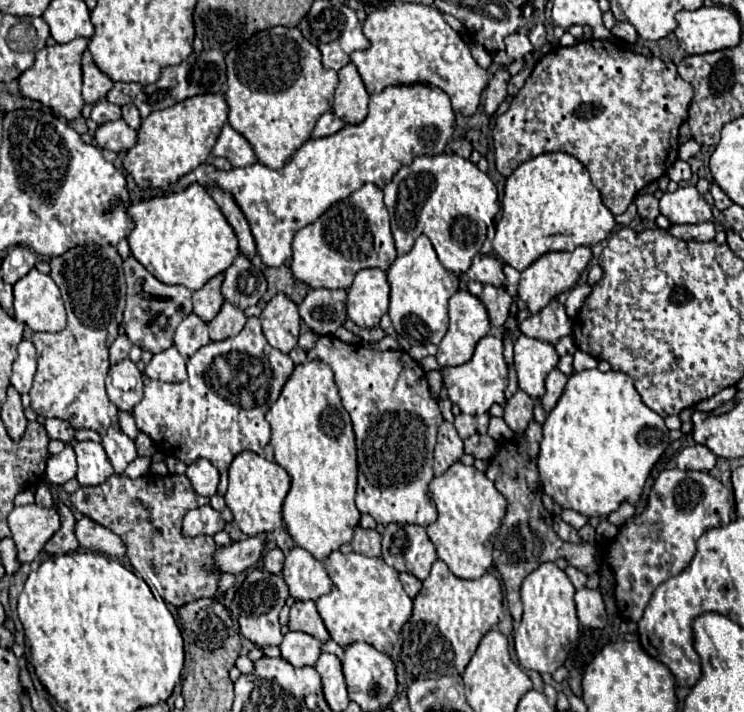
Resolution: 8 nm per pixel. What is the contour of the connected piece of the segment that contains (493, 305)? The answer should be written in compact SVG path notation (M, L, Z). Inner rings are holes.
M468 282L466 290L476 298L480 298L480 302L486 306L492 326L504 326L504 322L508 320L508 308L512 302L512 298L506 294L504 288L496 288L480 282Z

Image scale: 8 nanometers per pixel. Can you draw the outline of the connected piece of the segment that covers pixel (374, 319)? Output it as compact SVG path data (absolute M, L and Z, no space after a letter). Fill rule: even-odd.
M360 270L348 290L348 318L360 328L376 328L388 312L388 292L390 284L384 270Z

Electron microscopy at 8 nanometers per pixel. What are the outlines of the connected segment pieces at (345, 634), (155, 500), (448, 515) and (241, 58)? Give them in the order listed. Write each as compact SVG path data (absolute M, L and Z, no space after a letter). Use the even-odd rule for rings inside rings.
M332 552L324 560L324 566L332 580L332 590L316 600L316 608L330 638L342 648L354 642L366 642L378 652L390 652L412 614L412 598L404 592L398 572L382 558L370 558L356 552Z
M150 472L136 480L124 474L112 474L98 486L82 486L70 494L70 500L78 512L122 538L134 572L148 585L156 586L168 604L180 608L198 598L224 598L224 592L218 588L222 572L214 560L218 550L214 538L186 538L180 532L186 512L210 504L210 498L194 492L186 474L158 476Z
M456 462L452 464L442 476L434 478L430 482L430 494L432 494L432 500L438 508L438 520L434 524L430 524L426 528L428 532L428 538L432 540L432 544L436 546L436 554L442 562L446 562L446 566L450 568L450 572L458 578L464 578L464 580L476 580L480 578L482 574L488 572L488 568L492 568L492 554L490 554L490 538L498 534L498 528L500 528L500 520L506 512L506 500L504 496L496 490L496 486L484 476L484 472L476 470L474 466L464 466L462 462Z
M274 26L262 32L256 32L246 44L226 54L228 66L228 90L226 102L230 106L228 122L236 128L254 148L258 162L268 168L282 168L290 162L294 152L312 136L316 120L332 110L334 90L338 84L338 74L322 66L320 50L310 44L298 28Z

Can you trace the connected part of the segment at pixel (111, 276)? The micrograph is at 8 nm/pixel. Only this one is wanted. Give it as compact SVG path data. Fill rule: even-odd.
M80 244L80 246L74 246L70 250L66 250L62 256L56 256L50 260L50 276L52 280L56 282L56 286L60 288L62 292L62 300L66 304L66 312L68 312L68 326L62 330L62 332L56 332L56 334L42 334L38 336L38 332L32 336L32 342L36 346L36 352L38 352L38 372L34 376L34 386L30 390L30 398L32 398L32 410L38 414L38 416L44 416L44 418L60 418L60 420L66 420L70 422L76 430L78 428L90 428L90 430L96 430L100 432L100 428L104 428L104 424L116 424L116 412L118 408L108 400L108 394L106 394L106 388L104 388L104 380L108 376L108 368L110 368L110 360L108 360L108 346L110 342L118 336L118 326L122 322L122 312L124 312L124 306L126 306L126 280L124 280L124 272L122 272L122 256L118 254L118 250L110 244L106 246L98 246L98 244Z

